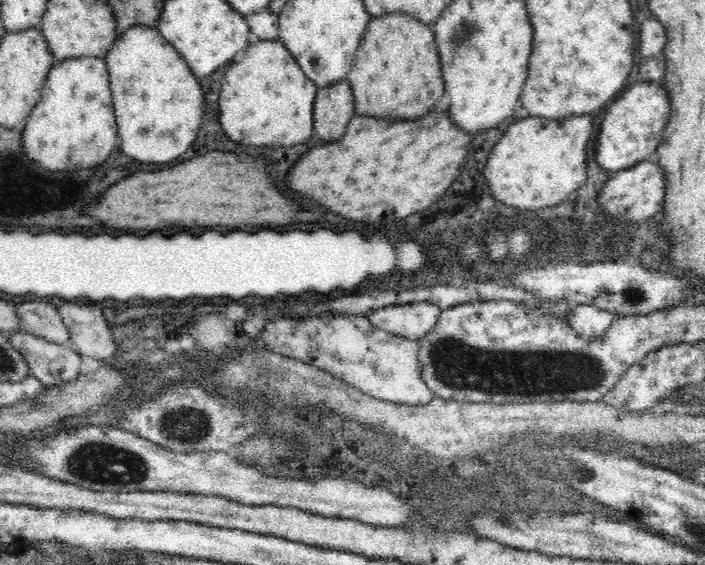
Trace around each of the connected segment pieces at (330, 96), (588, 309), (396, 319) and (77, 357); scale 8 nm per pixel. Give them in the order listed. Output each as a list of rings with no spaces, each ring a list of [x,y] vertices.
[[[345,80],[317,90],[313,102],[313,130],[320,140],[326,143],[338,140],[352,116],[353,96]]]
[[[574,304],[567,310],[565,320],[570,328],[588,338],[607,333],[608,327],[615,317],[611,312],[594,305]]]
[[[414,301],[406,304],[387,304],[370,310],[365,316],[372,326],[386,332],[420,341],[438,322],[443,310],[428,301]]]
[[[24,330],[10,334],[10,341],[20,350],[33,372],[46,388],[62,387],[81,376],[81,355],[70,343],[61,345],[32,336]]]

